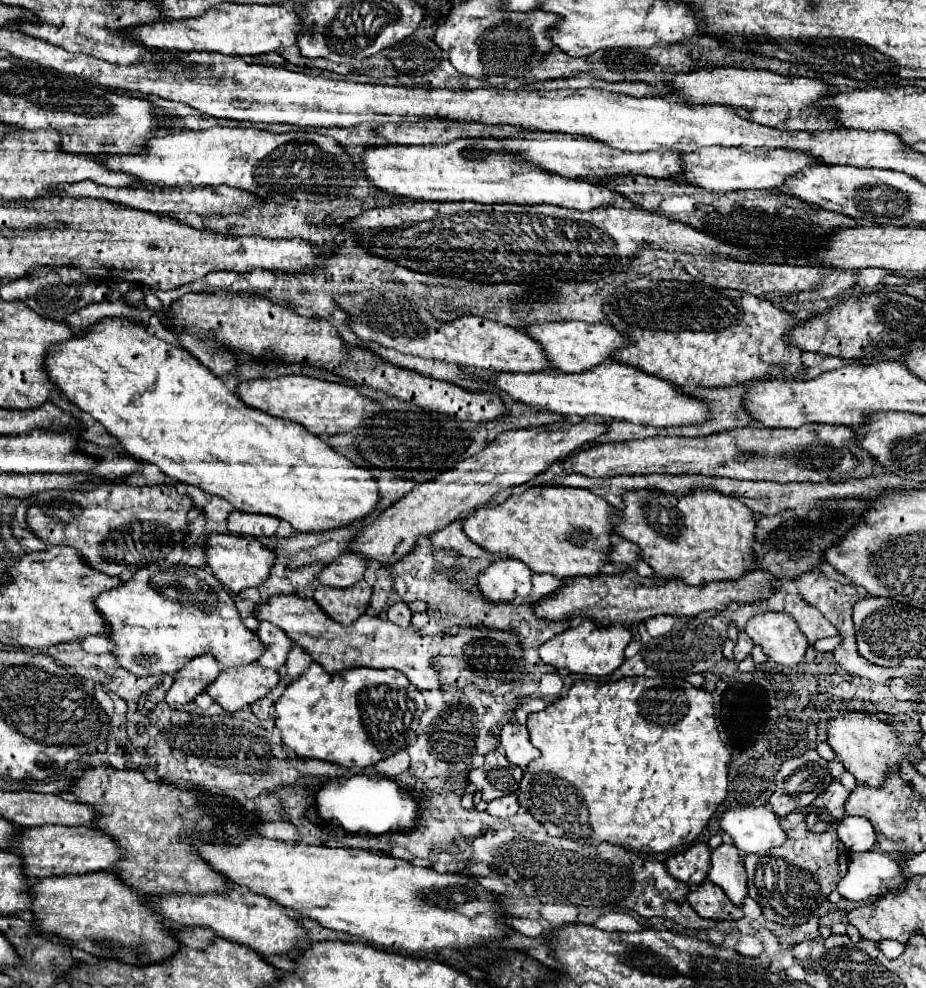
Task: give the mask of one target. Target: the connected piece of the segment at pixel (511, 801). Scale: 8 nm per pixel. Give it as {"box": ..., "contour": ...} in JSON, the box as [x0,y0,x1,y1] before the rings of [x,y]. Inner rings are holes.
{"box":[486,794,520,818],"contour":[[[508,794],[508,796],[500,798],[500,800],[492,800],[492,802],[488,804],[486,812],[492,814],[492,816],[508,818],[508,816],[514,816],[514,814],[518,812],[518,808],[520,808],[520,804],[518,804],[518,800],[516,800],[516,794]]]}

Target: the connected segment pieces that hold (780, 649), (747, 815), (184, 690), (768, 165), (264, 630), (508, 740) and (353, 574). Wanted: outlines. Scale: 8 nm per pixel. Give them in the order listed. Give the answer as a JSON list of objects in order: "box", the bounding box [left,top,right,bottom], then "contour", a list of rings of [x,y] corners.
[{"box":[744,612,808,666],"contour":[[[786,612],[758,614],[748,620],[744,630],[770,660],[782,666],[796,666],[808,648],[806,636]]]},{"box":[722,806,784,852],"contour":[[[744,806],[724,812],[722,830],[734,840],[742,852],[764,852],[784,844],[784,830],[778,816],[766,806]]]},{"box":[166,654,222,708],"contour":[[[202,654],[200,658],[188,662],[188,666],[178,670],[170,690],[166,692],[168,706],[178,708],[186,702],[192,702],[220,674],[220,670],[222,668],[212,654]]]},{"box":[676,146,820,192],"contour":[[[710,146],[704,150],[694,150],[694,152],[686,152],[682,154],[682,170],[678,174],[676,180],[684,180],[688,184],[700,186],[704,190],[710,192],[728,192],[728,190],[748,190],[748,188],[756,188],[756,190],[770,190],[780,186],[786,176],[808,168],[808,166],[816,166],[820,162],[816,162],[816,158],[808,156],[808,154],[800,154],[800,152],[792,152],[792,150],[752,150],[746,152],[742,148],[718,148],[718,146]]]},{"box":[256,622,292,670],"contour":[[[260,622],[258,638],[266,646],[266,652],[256,660],[256,664],[264,666],[264,668],[274,668],[274,670],[282,668],[288,652],[292,650],[292,640],[270,622]]]},{"box":[500,722,540,768],"contour":[[[516,722],[504,724],[504,728],[500,732],[500,744],[504,748],[506,758],[520,768],[526,768],[528,762],[532,762],[534,758],[540,756],[540,752],[528,740],[528,728],[520,726]]]},{"box":[316,552,366,588],"contour":[[[344,552],[340,558],[336,558],[336,562],[320,570],[320,574],[316,576],[316,582],[330,588],[348,588],[362,580],[364,570],[366,570],[364,558],[352,552]]]}]

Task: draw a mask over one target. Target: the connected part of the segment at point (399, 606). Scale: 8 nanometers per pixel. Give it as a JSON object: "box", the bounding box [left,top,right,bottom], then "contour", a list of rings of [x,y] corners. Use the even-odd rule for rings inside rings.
{"box":[386,602,412,628],"contour":[[[396,602],[396,604],[390,606],[388,612],[386,612],[386,620],[394,622],[394,624],[398,624],[398,626],[404,626],[404,628],[410,626],[410,616],[412,616],[412,612],[410,612],[410,608],[408,608],[406,602]]]}

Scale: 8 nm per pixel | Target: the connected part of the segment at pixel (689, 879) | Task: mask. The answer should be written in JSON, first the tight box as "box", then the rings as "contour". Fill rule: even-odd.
{"box":[666,842,710,886],"contour":[[[700,842],[680,854],[674,854],[666,860],[666,870],[680,882],[696,886],[706,880],[706,874],[710,870],[710,848]]]}

